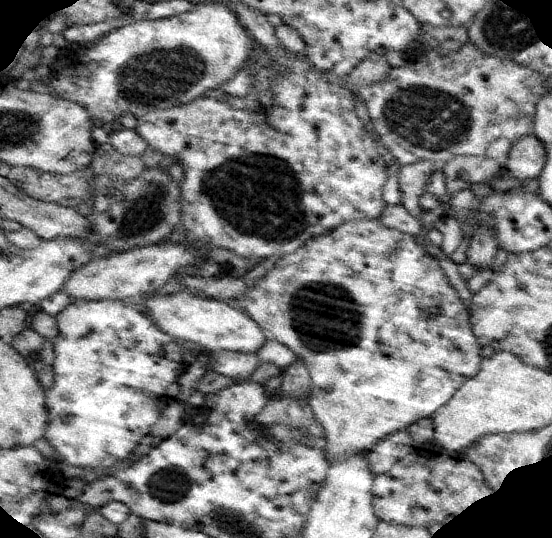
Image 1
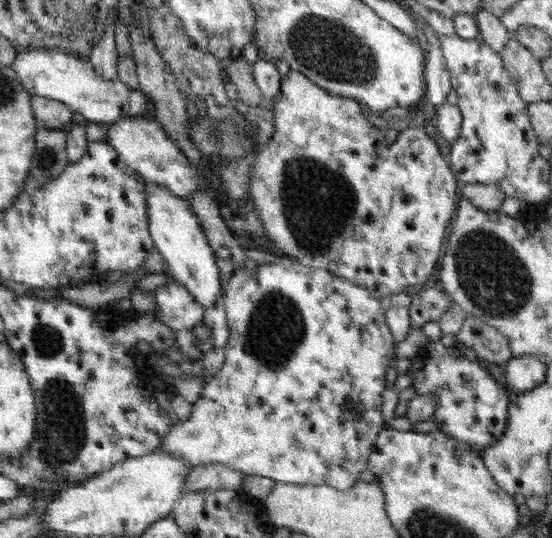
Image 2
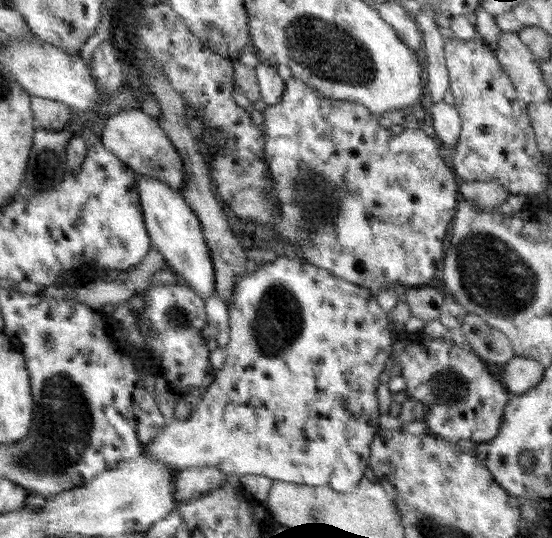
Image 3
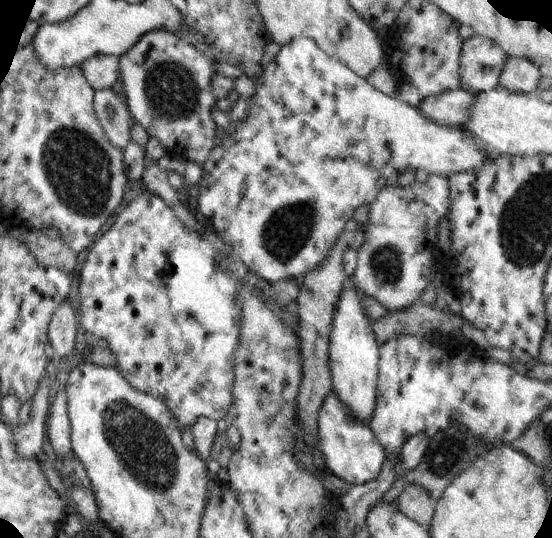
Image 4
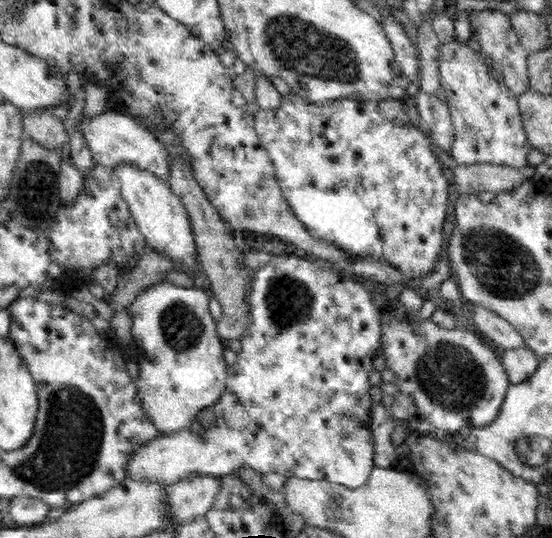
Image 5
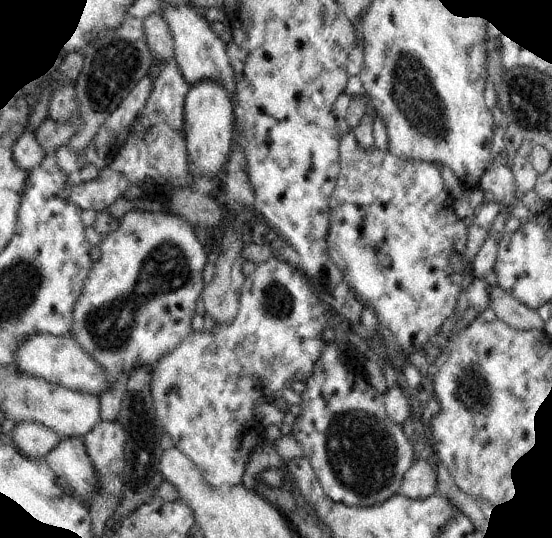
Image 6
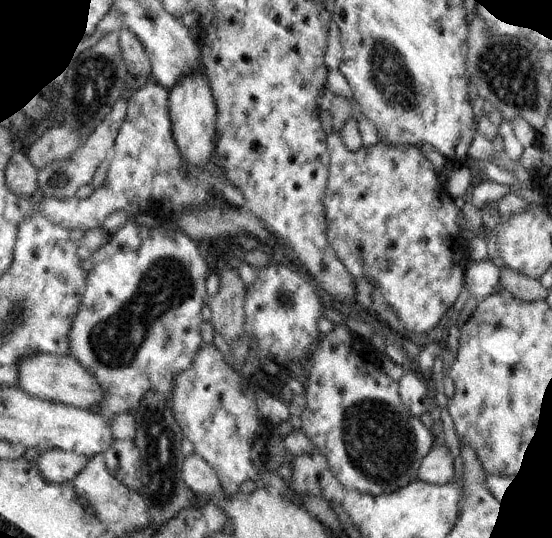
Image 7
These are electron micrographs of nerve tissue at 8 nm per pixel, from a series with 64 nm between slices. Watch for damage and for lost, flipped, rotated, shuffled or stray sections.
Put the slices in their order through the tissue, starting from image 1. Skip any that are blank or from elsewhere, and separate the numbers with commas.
1, 2, 3, 4, 5, 6, 7

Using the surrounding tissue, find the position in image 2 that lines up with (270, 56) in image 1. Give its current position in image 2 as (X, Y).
(425, 117)

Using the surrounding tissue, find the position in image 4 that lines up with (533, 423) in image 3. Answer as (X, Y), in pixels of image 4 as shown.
(107, 22)

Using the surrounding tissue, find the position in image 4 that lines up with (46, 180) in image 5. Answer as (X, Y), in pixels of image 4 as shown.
(438, 456)

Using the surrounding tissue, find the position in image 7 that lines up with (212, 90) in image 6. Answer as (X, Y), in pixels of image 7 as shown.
(194, 97)

